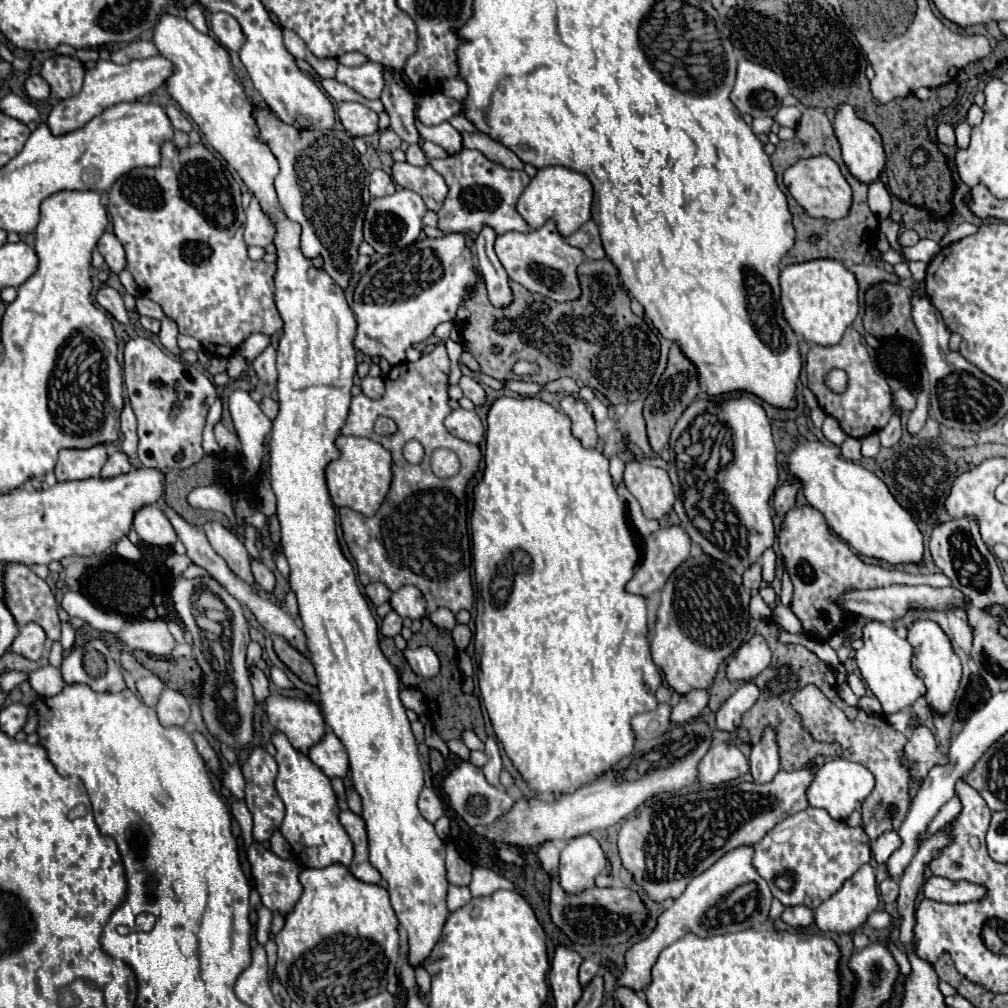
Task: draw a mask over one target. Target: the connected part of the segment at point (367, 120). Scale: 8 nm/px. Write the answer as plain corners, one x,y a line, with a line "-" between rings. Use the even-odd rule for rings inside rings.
341,102
339,104
339,120
351,136
371,136
379,130
377,112
369,110
357,102

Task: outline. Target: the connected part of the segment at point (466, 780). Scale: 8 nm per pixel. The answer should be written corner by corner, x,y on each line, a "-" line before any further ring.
461,762
453,772
449,772
443,780
443,790
449,798
451,808
469,824
469,826
491,826
497,818
501,818
505,812
509,812
515,804
515,798
511,798
507,792
491,786
485,776
483,770
473,766
471,762

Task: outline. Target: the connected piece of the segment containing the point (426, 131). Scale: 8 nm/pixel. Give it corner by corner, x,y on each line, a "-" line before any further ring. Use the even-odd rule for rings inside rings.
415,118
415,126
417,126
423,140
431,140
431,142
439,144
449,154
461,152
461,148
463,148
461,146
461,134
449,122
443,122
439,126
423,126
423,124
417,124
417,118

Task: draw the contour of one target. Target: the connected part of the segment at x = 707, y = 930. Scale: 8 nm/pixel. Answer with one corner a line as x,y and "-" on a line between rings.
737,846
729,850
711,868
689,882
687,890
677,900
673,900
673,904
659,916
657,928
647,940
641,940
627,950
625,970
617,978
617,984
627,984
629,988
643,990
651,982
651,968
659,952
667,944
679,940
689,932
699,936
713,936
755,928
767,920
771,900
773,894
767,882
753,866
753,846

